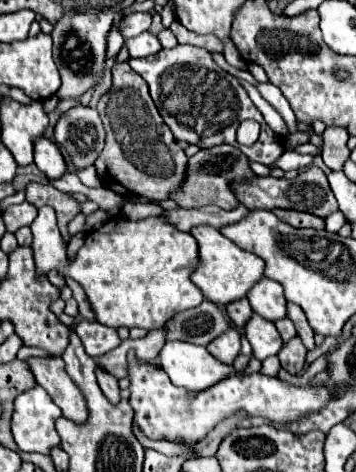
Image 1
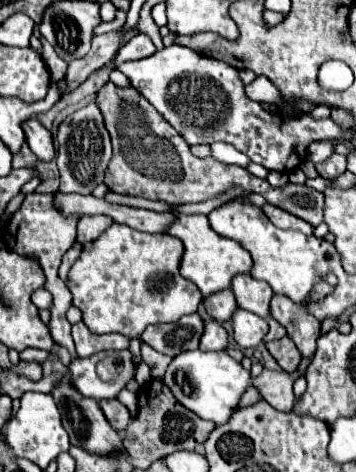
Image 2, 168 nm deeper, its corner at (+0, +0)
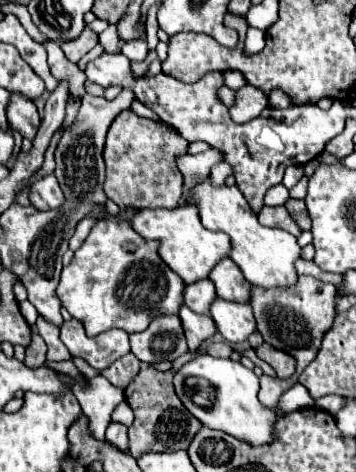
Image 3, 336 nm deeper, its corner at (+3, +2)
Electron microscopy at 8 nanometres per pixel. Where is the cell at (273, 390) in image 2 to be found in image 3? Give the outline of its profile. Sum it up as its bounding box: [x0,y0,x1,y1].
[250,277,336,405]

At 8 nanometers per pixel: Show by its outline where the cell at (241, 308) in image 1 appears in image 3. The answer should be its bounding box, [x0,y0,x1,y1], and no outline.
[184,279,216,315]

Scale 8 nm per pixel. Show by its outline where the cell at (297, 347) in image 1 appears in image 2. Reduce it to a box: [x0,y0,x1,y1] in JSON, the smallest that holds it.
[267,337,301,373]

